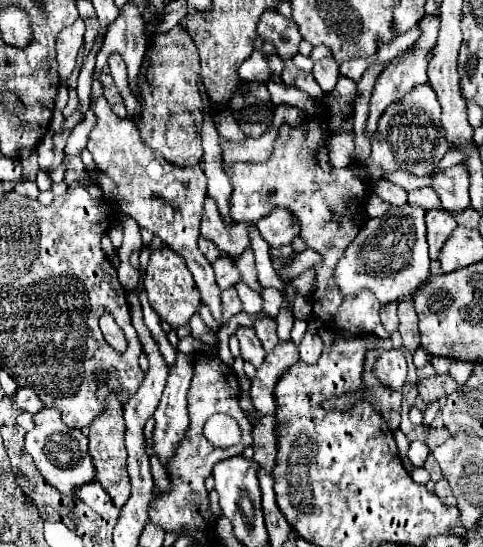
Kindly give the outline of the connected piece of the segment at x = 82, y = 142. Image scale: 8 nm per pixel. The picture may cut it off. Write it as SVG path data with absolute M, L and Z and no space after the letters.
M91 100L85 119L72 129L72 132L67 139L65 147L80 147L80 156L81 156L82 151L87 146L89 133L91 132L95 124L96 124L96 117L93 112L92 100Z

